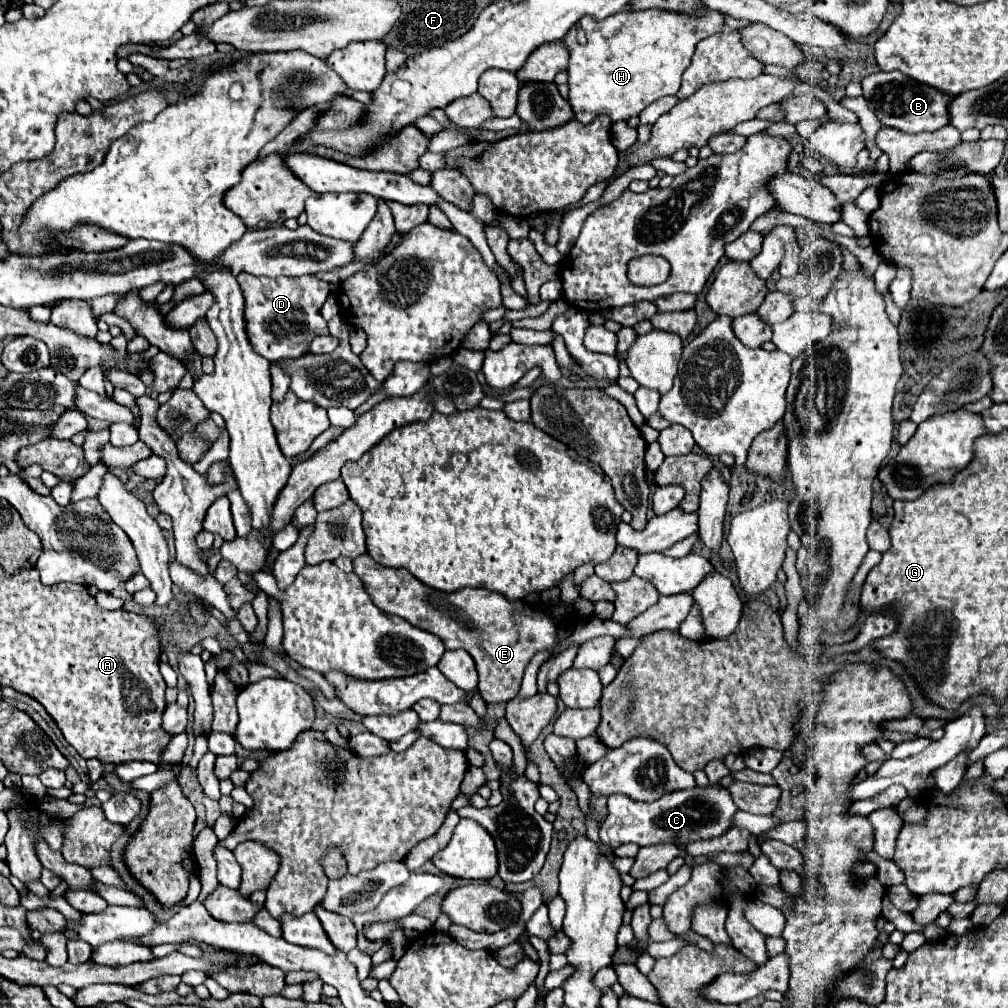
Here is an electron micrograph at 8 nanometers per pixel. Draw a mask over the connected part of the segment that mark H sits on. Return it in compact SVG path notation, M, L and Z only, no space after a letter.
M647 9L647 11L629 11L611 15L603 21L593 21L591 17L581 19L581 27L587 35L587 43L579 45L575 39L575 31L569 31L565 37L565 45L569 49L569 105L575 113L575 119L583 125L589 125L597 115L607 115L611 121L627 121L629 117L639 115L647 105L653 101L675 95L681 87L681 75L689 67L693 51L697 43L709 35L721 31L723 15L719 11L707 9L703 17L687 17L681 13L669 13L661 9Z

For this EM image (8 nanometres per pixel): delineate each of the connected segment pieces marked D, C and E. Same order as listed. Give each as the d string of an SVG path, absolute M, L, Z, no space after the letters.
M241 273L237 281L245 299L245 331L249 331L249 343L253 343L253 349L271 363L301 357L309 349L313 337L329 333L327 321L321 315L321 307L329 295L329 283L313 275L269 279L249 273Z
M693 787L673 791L653 803L637 803L625 795L607 799L609 815L599 829L601 839L617 849L621 843L637 843L639 847L659 843L693 843L723 835L733 825L733 815L739 811L725 787Z
M367 553L355 561L355 573L365 583L373 603L397 617L403 617L411 625L437 635L447 649L465 649L477 663L479 671L479 695L485 703L501 703L517 697L525 665L529 659L555 643L557 625L543 625L543 613L533 611L529 605L507 601L501 593L489 593L487 589L461 589L457 593L441 593L427 585L421 585L407 569L393 569L375 563Z

